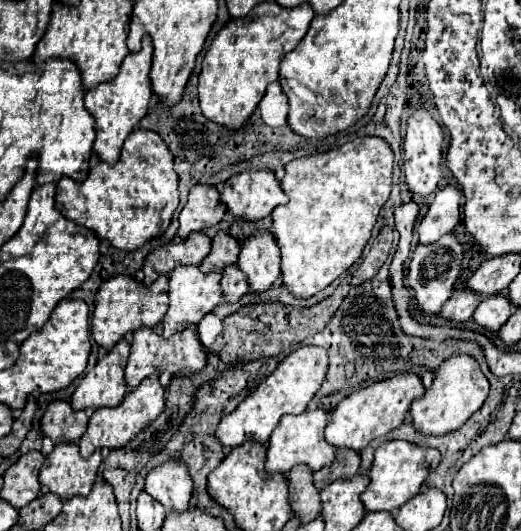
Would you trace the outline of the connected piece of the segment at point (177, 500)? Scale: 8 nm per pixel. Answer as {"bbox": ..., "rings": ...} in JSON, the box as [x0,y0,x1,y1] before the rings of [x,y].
{"bbox":[145,456,193,510],"rings":[[[181,456],[161,462],[145,474],[145,490],[167,510],[185,510],[193,492],[193,478]]]}

